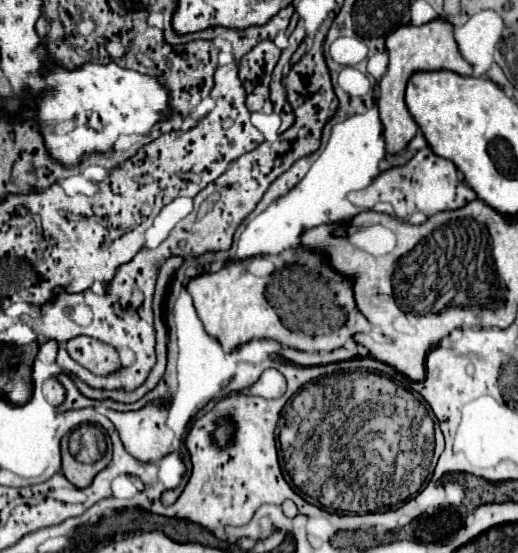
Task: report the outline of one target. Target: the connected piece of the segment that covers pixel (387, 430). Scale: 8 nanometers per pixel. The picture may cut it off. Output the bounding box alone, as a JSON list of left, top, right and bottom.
[278,370,445,514]

